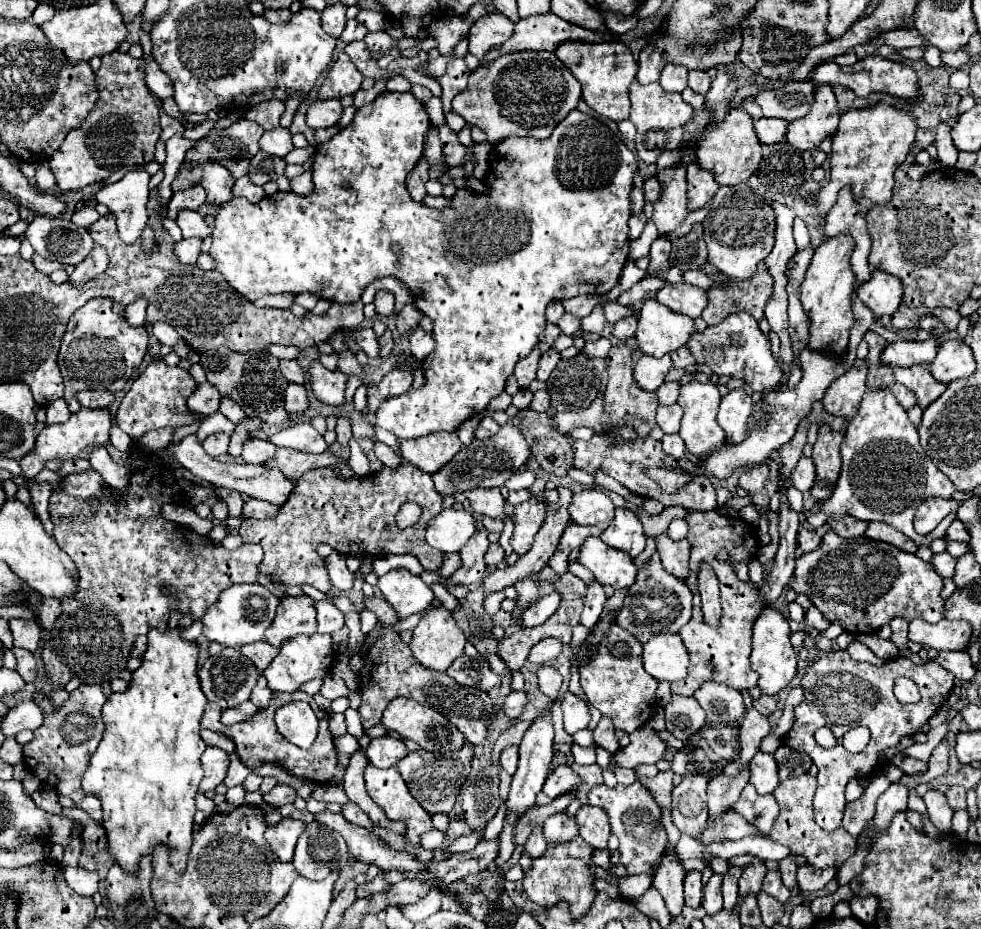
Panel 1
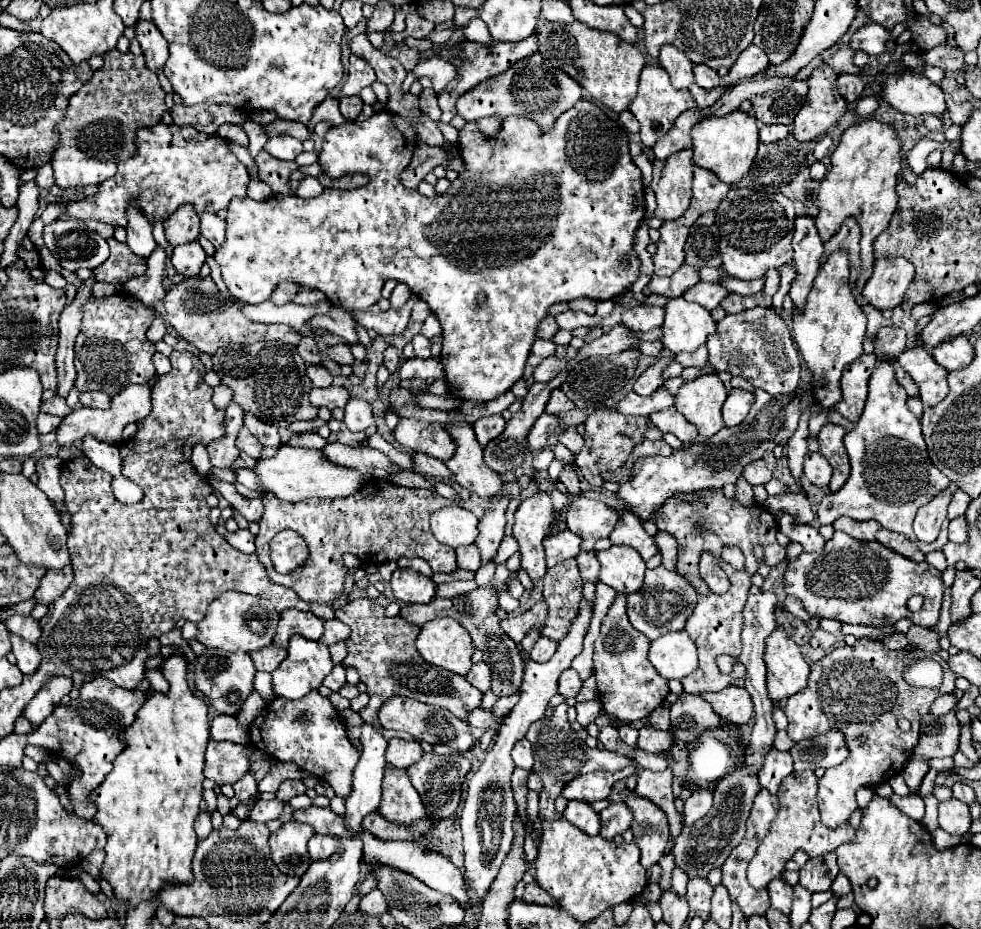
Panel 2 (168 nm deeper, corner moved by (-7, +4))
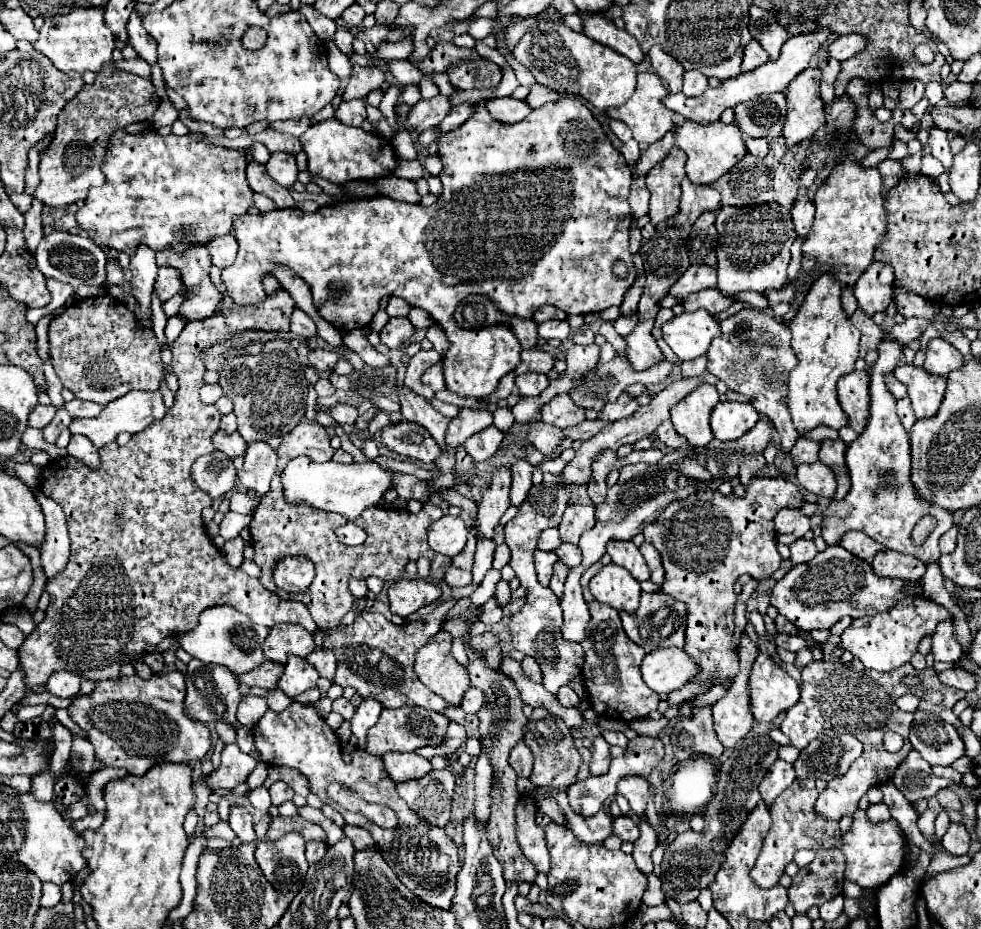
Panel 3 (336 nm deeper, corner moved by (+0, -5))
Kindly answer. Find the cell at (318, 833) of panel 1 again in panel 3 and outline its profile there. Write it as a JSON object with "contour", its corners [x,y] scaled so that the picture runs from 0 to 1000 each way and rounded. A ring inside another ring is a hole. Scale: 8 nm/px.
{"contour":[[[313,906],[313,915],[311,915],[313,928],[323,928],[325,924],[329,924],[331,915],[333,915],[331,906]]]}

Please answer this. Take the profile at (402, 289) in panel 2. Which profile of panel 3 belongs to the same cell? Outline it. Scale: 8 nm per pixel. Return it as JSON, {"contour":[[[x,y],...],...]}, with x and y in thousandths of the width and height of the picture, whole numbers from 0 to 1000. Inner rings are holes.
{"contour":[[[405,319],[397,321],[397,329],[394,329],[397,340],[415,340],[417,334],[419,334],[419,329],[411,321],[405,321]]]}

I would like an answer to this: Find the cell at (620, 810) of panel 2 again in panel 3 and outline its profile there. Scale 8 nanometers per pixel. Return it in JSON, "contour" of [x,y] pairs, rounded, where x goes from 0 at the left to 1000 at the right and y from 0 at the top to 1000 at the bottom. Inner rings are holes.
{"contour":[[[629,878],[625,881],[625,898],[639,906],[647,906],[651,902],[651,891],[641,878]]]}

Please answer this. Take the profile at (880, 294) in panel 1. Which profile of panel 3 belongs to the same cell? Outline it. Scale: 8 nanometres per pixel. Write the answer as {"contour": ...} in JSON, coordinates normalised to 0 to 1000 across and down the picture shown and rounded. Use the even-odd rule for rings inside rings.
{"contour":[[[890,282],[882,291],[882,295],[874,301],[870,312],[876,332],[886,340],[904,334],[910,321],[910,304],[912,304],[910,286],[900,282]]]}

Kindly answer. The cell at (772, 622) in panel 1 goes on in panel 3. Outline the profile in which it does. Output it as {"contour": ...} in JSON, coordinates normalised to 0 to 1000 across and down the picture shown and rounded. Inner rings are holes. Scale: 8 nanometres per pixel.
{"contour":[[[774,702],[766,721],[766,766],[774,777],[786,777],[792,769],[810,760],[814,736],[794,717],[794,713]]]}

